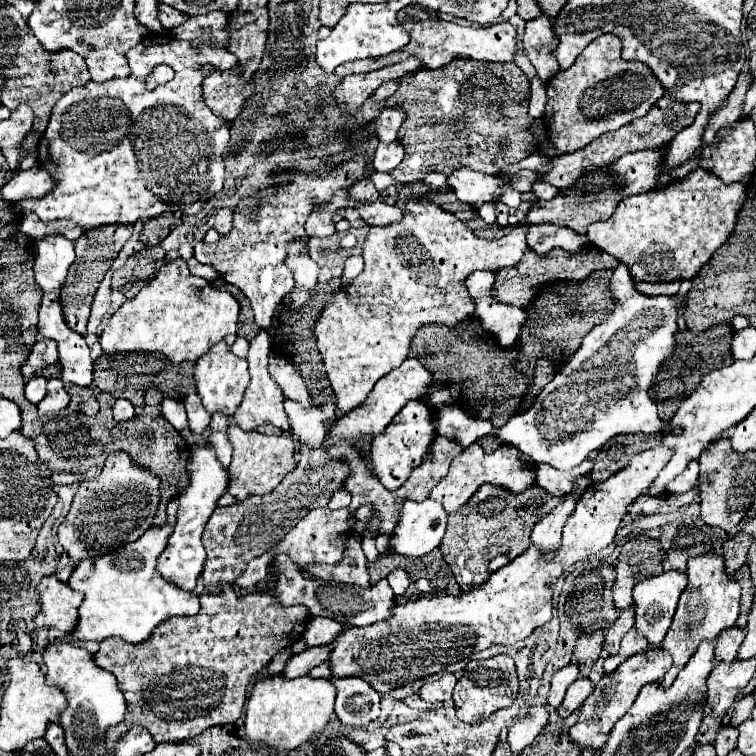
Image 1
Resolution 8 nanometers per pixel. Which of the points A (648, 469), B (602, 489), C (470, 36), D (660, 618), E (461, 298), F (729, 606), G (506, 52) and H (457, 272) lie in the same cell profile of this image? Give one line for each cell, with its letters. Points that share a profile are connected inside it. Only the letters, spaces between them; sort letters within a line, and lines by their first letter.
A B
C G
D
E H
F

